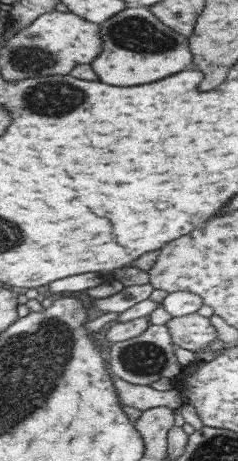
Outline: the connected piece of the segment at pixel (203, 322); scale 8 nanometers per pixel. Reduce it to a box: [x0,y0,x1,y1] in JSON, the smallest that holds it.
[166,312,218,352]

